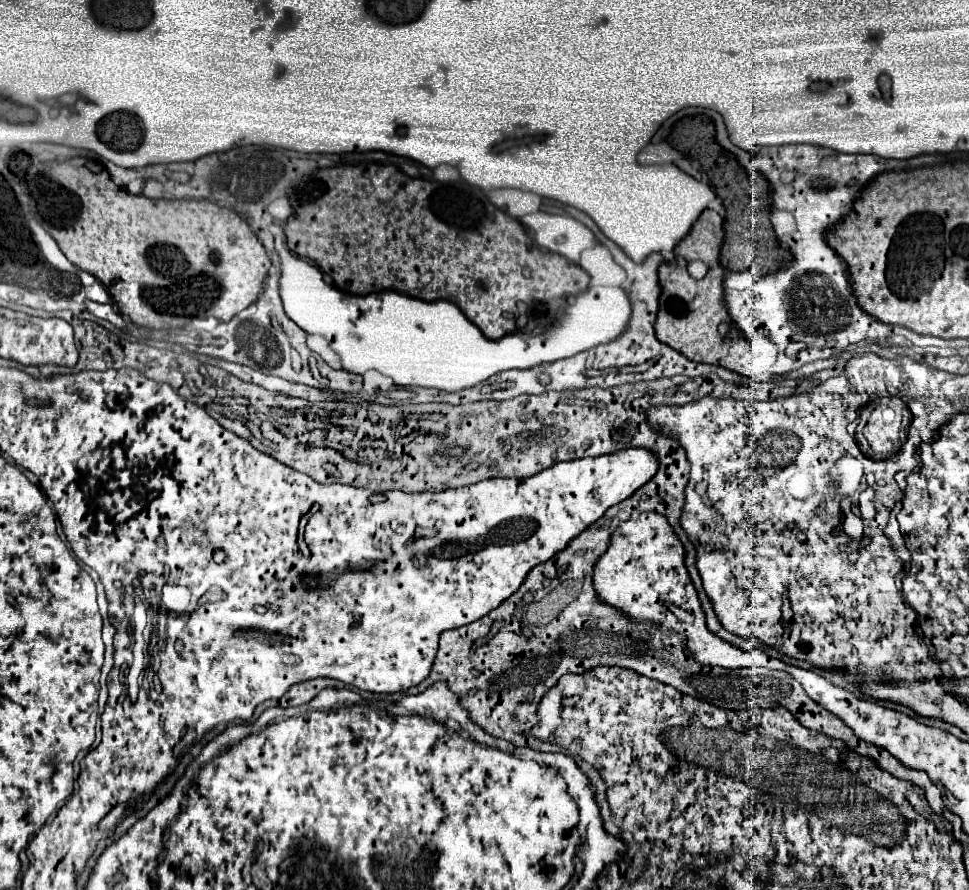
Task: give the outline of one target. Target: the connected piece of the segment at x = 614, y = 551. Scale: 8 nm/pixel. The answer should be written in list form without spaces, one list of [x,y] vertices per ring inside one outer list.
[[[642,513],[636,521],[624,521],[612,537],[612,547],[600,557],[594,569],[594,589],[598,597],[632,619],[668,625],[686,635],[688,651],[704,665],[726,667],[718,661],[718,635],[708,631],[706,617],[684,565],[684,545],[676,537],[668,519],[660,513]]]

